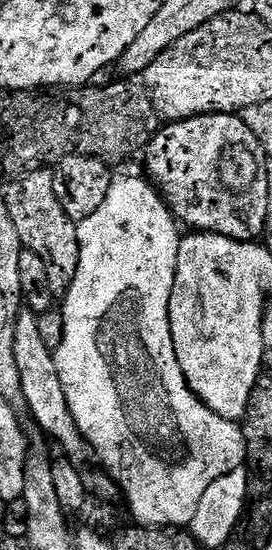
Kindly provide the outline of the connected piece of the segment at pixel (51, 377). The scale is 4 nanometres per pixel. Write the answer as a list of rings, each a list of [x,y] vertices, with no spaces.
[[[24,310],[16,318],[16,366],[20,369],[22,379],[22,397],[24,404],[30,407],[39,426],[63,448],[65,455],[75,464],[85,465],[88,456],[88,440],[83,429],[76,426],[72,414],[68,410],[68,398],[64,398],[64,386],[60,386],[60,374],[56,374],[54,353],[44,344],[40,334],[39,313]]]

